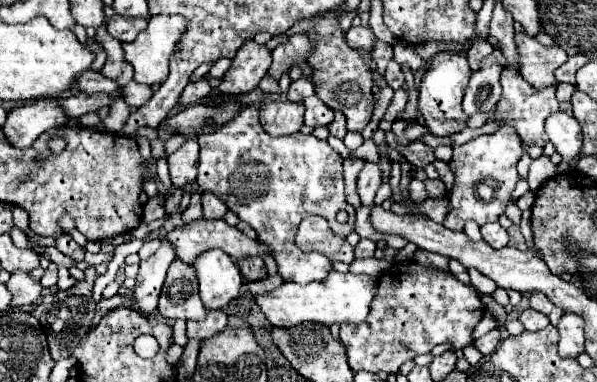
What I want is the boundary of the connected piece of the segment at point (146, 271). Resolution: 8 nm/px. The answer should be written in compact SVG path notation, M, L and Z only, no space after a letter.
M163 241L155 255L151 255L147 261L139 263L139 273L135 277L133 293L133 307L143 313L145 317L151 315L157 309L157 299L165 281L165 273L175 259L175 249L169 241Z

